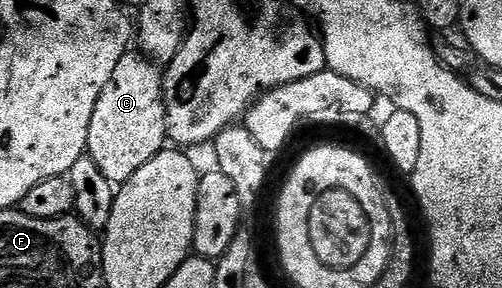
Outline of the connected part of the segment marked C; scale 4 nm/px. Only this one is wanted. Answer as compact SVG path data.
M133 51L126 52L123 59L115 67L107 87L103 87L103 95L99 103L95 103L95 115L91 115L91 127L87 135L89 144L87 155L95 159L95 167L107 175L107 179L113 182L114 186L120 187L143 167L155 155L159 155L167 145L167 134L165 131L165 78L162 70L148 56L136 57Z

